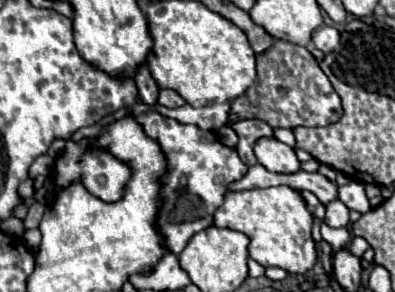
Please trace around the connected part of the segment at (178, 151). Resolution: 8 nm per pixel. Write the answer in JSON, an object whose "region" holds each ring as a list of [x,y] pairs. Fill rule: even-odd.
{"region":[[[156,111],[140,113],[136,115],[136,121],[144,127],[144,133],[160,145],[166,157],[166,173],[160,177],[160,207],[156,229],[162,237],[164,249],[180,253],[194,233],[214,223],[214,213],[220,203],[224,203],[228,183],[240,179],[248,167],[240,161],[236,149],[222,145],[212,131],[204,131],[196,125],[184,125]],[[162,211],[166,211],[164,217],[160,217]]]}

